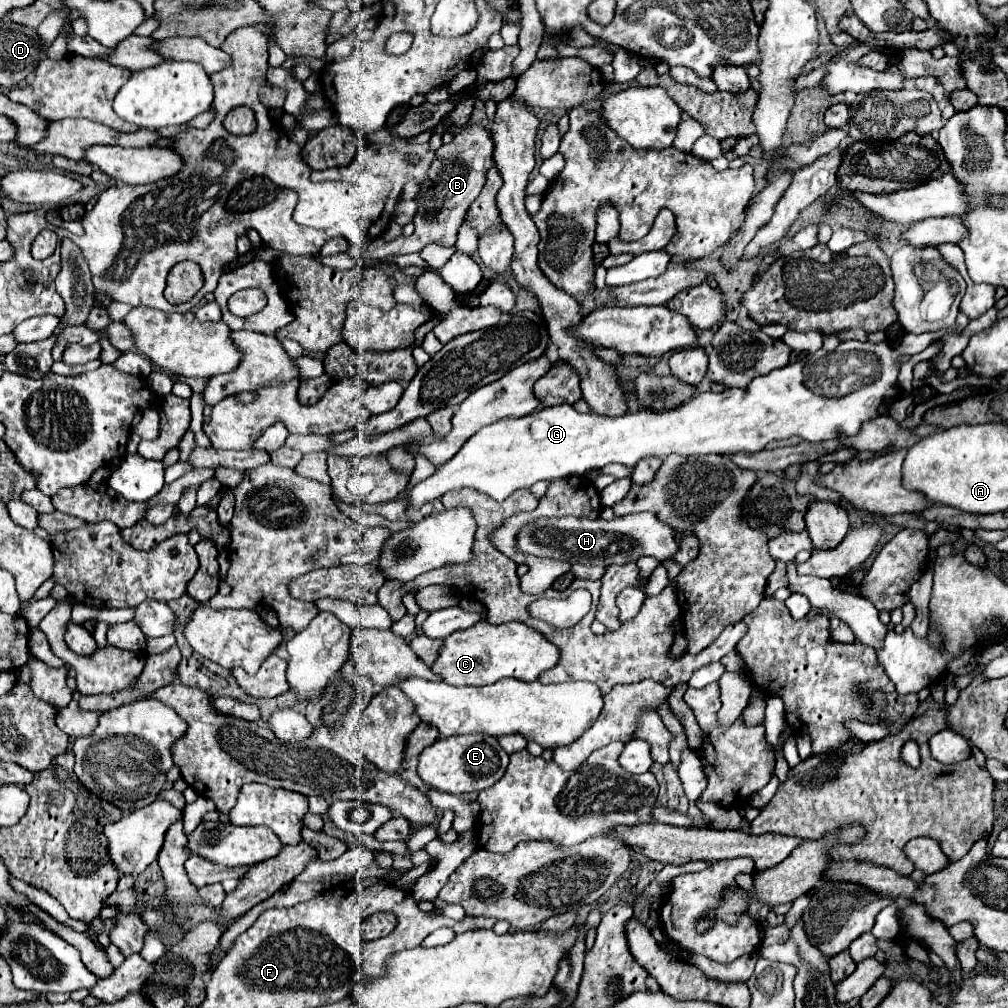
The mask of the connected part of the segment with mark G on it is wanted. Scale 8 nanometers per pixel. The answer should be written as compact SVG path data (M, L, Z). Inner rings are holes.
M929 332L929 334L905 334L899 346L891 346L889 342L859 342L847 340L839 342L833 352L813 352L805 354L793 364L787 364L781 370L773 370L761 378L755 378L747 388L725 388L721 394L715 392L695 392L691 400L679 404L679 408L671 410L637 410L627 412L623 416L601 416L595 412L579 414L573 406L561 404L551 408L535 410L523 418L505 418L497 424L485 426L481 432L471 436L465 446L443 466L435 470L433 476L419 482L407 496L409 512L413 508L421 508L421 504L441 498L445 492L453 488L475 488L479 492L489 494L497 502L503 502L509 492L519 488L531 488L539 480L549 478L569 478L581 476L589 470L601 470L607 464L625 464L633 468L645 456L667 458L669 454L691 456L691 454L733 454L745 452L747 456L761 452L771 440L785 440L791 436L799 436L801 440L819 442L819 440L835 440L839 434L855 436L861 430L861 424L879 416L881 406L889 406L899 396L897 374L899 374L899 358L909 354L919 354L925 350L935 338L945 332Z

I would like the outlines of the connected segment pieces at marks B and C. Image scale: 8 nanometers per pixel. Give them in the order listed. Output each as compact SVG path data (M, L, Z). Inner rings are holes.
M467 124L459 134L453 136L449 144L443 144L435 152L435 160L427 172L427 180L421 184L415 202L417 202L417 214L413 218L415 232L399 240L385 242L381 238L369 242L363 246L373 260L381 260L385 256L401 256L409 252L421 252L427 244L439 244L439 246L455 246L459 226L465 218L465 212L469 204L479 196L487 170L493 168L493 138L491 132L481 124Z
M479 620L467 630L457 630L445 638L445 646L431 670L445 678L453 686L487 686L501 678L517 678L533 682L541 672L557 666L561 650L551 644L541 632L521 624L507 622L493 626L487 620Z

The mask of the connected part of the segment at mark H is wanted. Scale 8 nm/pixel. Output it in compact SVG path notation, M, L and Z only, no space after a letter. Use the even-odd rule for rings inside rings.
M639 512L623 518L613 518L611 522L597 518L539 518L533 524L525 526L517 538L517 548L525 554L547 556L547 558L565 558L571 564L583 566L611 566L611 564L627 564L637 562L639 556L653 556L659 562L671 560L679 550L679 540L675 538L675 530L657 520L653 512Z

